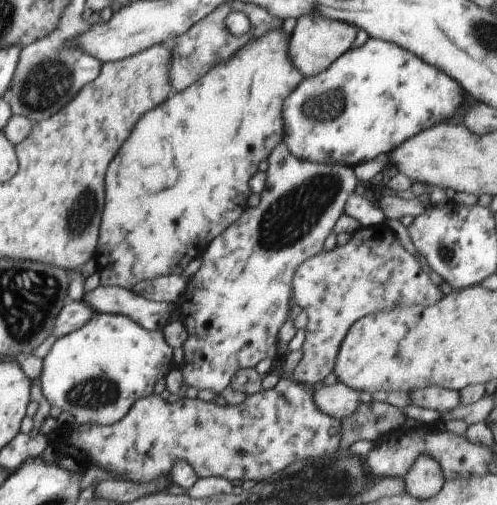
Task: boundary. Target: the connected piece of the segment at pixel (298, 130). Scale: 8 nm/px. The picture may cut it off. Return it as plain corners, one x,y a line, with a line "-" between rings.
369,38
361,47
353,47
346,51
339,59
336,59
325,71
314,76
304,77
303,81
294,89
289,97
286,97
282,109
284,119
284,139
283,143
291,150
291,153
298,158
317,163
341,164
342,166
355,167
357,164
371,161
381,153
389,153
406,139
417,135
420,131
429,129
441,121
447,121
449,117
455,115
459,109
459,83
445,75
443,71
423,63
417,59
409,50
399,47
396,43
377,38

